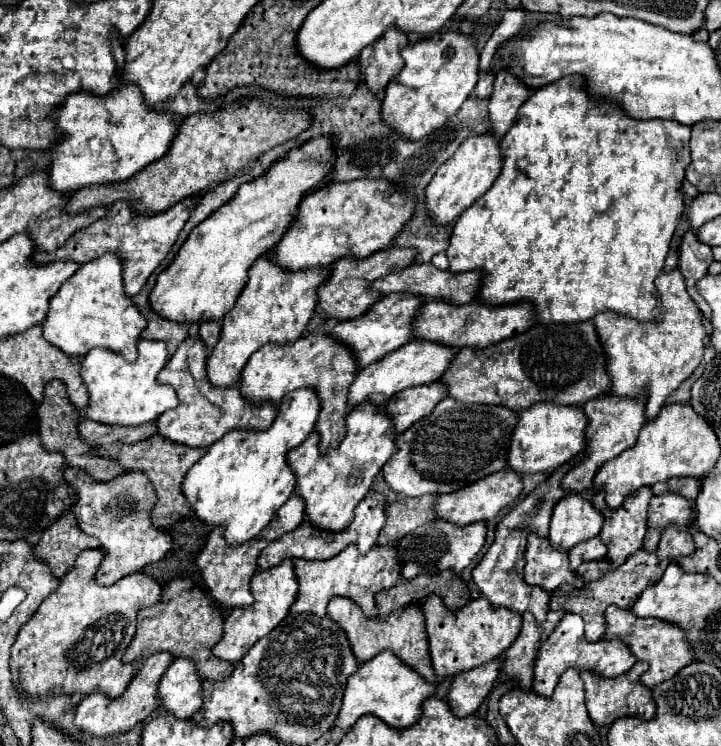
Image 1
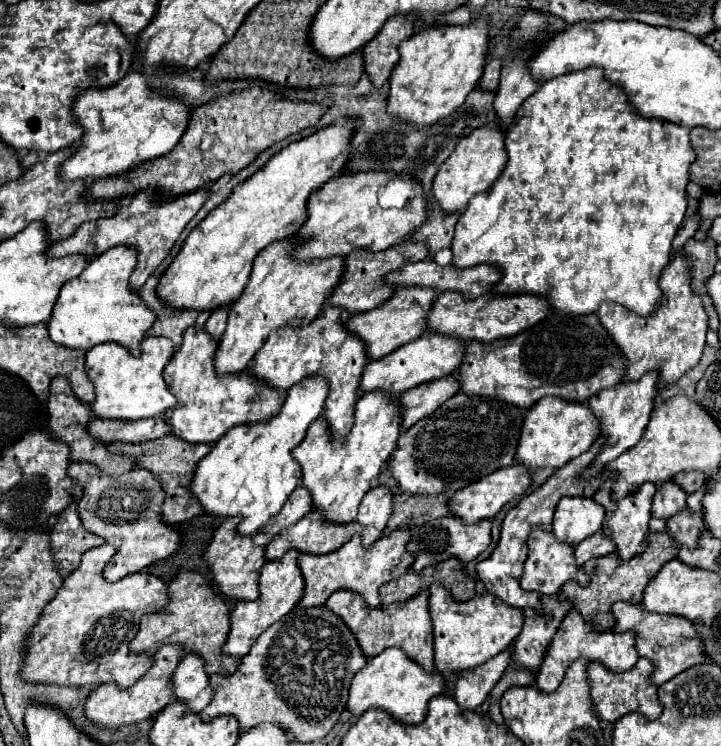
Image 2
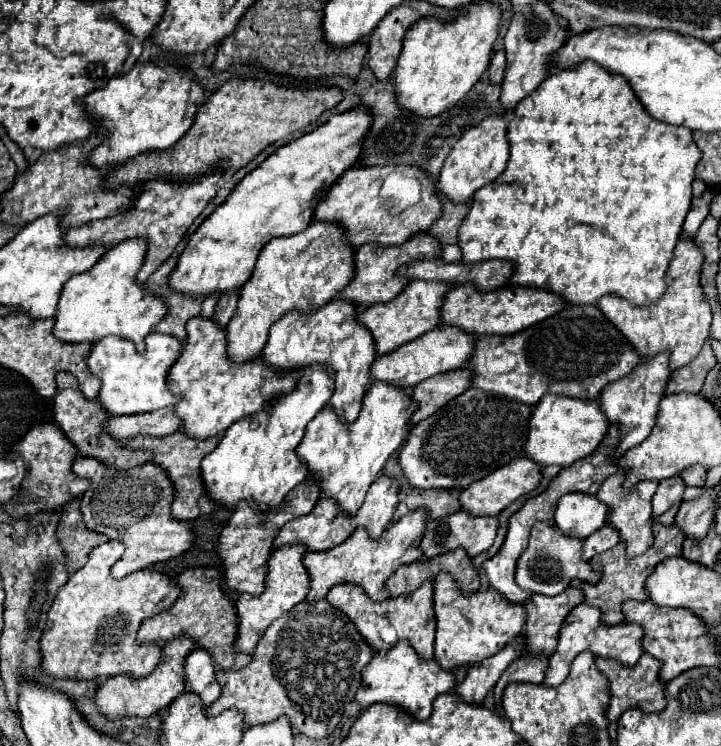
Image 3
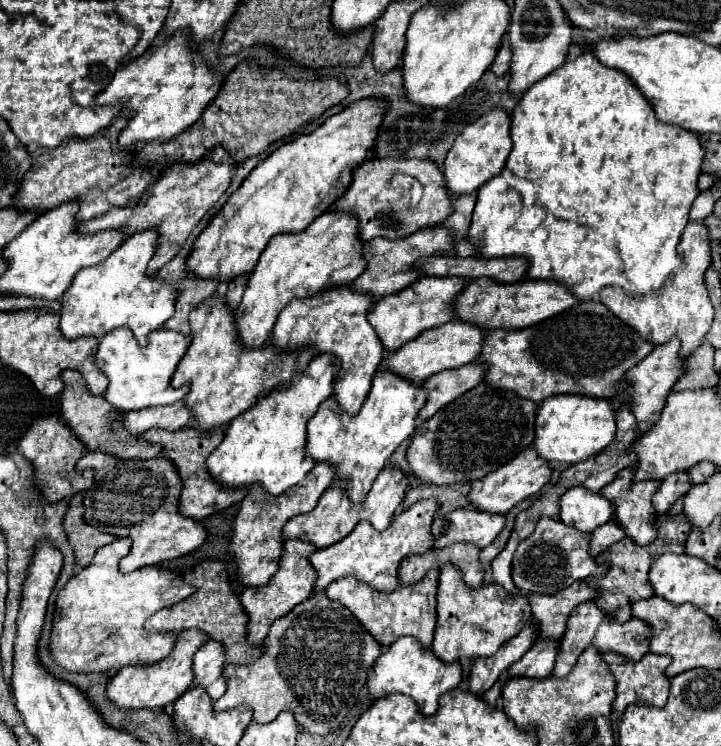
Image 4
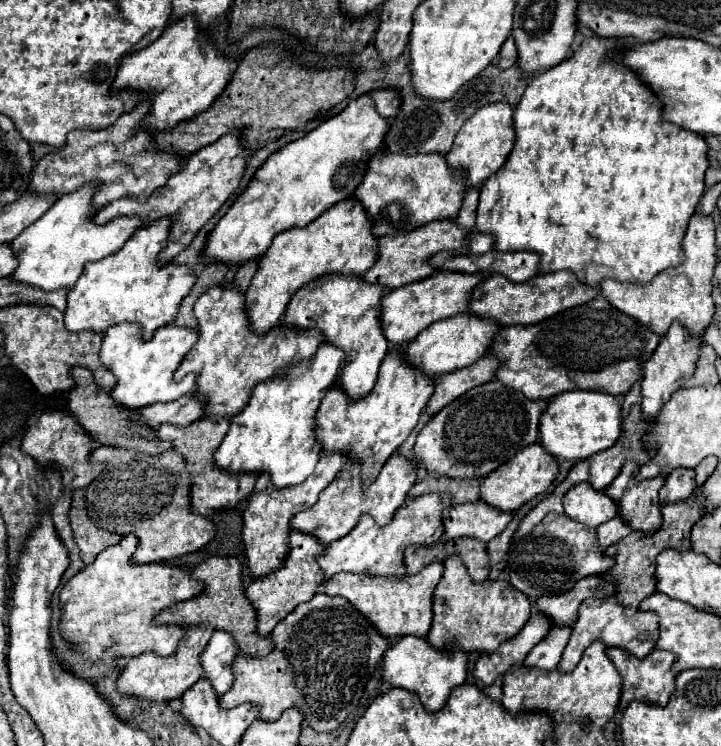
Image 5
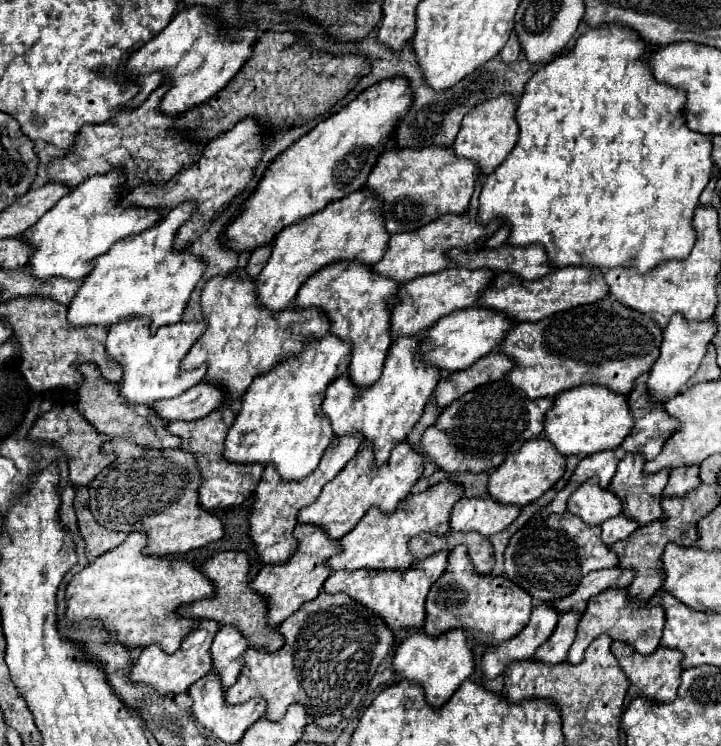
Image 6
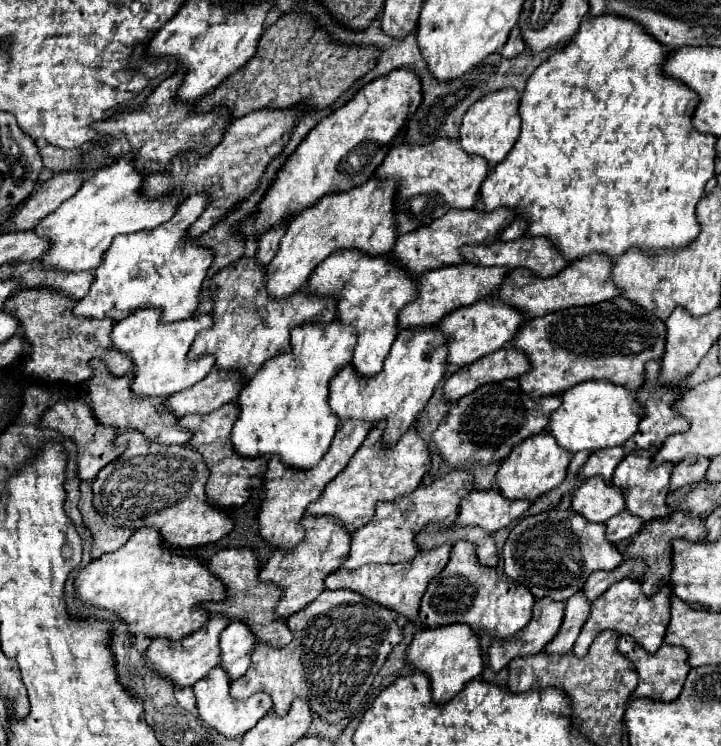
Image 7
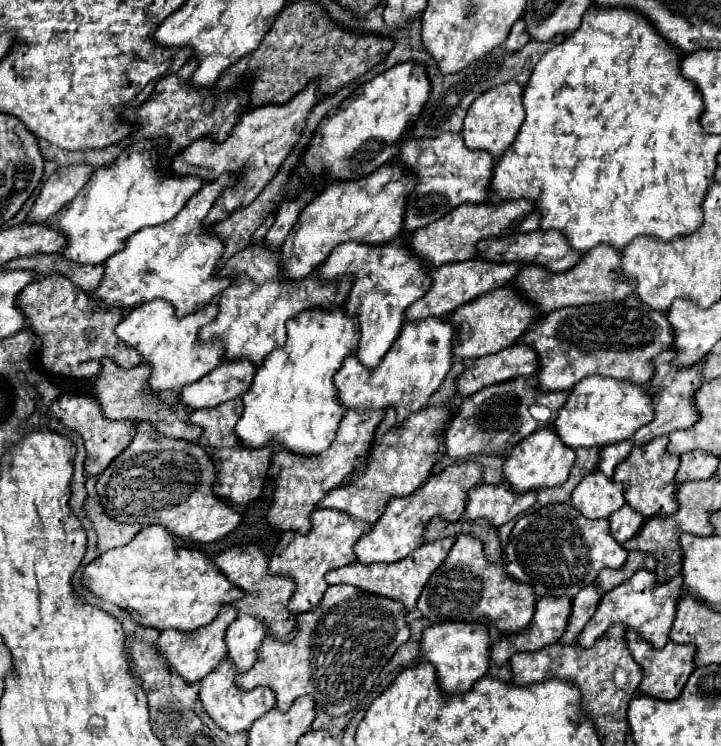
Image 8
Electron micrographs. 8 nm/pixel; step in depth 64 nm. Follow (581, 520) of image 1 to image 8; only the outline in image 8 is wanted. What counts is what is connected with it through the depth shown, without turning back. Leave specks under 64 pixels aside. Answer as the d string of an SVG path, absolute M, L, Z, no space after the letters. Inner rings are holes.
M600 472L586 474L572 492L572 506L590 520L610 518L624 502L624 486L600 476Z

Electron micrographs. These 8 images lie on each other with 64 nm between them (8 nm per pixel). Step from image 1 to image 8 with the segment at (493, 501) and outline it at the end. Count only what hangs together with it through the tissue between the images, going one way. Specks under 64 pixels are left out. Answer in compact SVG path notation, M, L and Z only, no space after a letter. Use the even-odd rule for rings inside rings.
M542 428L540 432L534 432L528 436L528 440L522 440L516 444L516 448L510 452L510 456L504 460L502 472L504 472L504 482L508 482L510 490L516 494L526 494L526 492L538 492L542 488L554 488L566 482L570 468L574 464L576 454L572 448L564 448L560 440L556 440L556 432L550 428Z

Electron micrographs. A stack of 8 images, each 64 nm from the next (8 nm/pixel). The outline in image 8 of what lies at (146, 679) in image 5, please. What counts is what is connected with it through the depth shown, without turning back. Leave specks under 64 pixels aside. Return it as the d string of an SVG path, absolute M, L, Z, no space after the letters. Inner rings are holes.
M222 608L220 614L208 624L208 626L202 626L200 630L194 630L194 632L162 632L160 638L156 640L154 648L158 650L158 654L164 658L166 666L172 668L174 672L180 674L180 678L188 684L196 684L198 680L202 680L208 672L212 672L218 662L226 656L226 644L224 644L224 632L226 628L230 626L230 622L236 618L238 614L232 612L232 608Z

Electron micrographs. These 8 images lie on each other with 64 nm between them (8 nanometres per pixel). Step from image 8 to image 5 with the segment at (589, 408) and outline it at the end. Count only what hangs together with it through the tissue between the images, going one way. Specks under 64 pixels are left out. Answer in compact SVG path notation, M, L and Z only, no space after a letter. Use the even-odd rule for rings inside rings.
M564 392L560 396L554 396L546 410L540 416L540 446L554 458L564 458L564 460L586 460L594 456L596 452L602 452L610 448L618 436L620 436L620 402L614 396L600 396L600 392Z

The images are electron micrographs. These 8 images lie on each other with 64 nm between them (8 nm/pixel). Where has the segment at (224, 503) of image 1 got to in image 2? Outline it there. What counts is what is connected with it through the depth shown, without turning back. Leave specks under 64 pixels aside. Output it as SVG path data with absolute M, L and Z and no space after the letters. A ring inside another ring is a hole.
M304 380L296 384L296 388L290 388L286 394L286 400L280 408L280 412L268 420L268 424L252 424L248 428L230 428L206 454L192 476L190 482L190 492L196 496L200 506L204 508L206 514L214 514L218 518L240 518L238 524L238 534L240 536L252 536L258 532L272 516L280 512L280 508L286 504L288 496L300 482L300 466L296 460L292 460L292 448L296 448L306 432L308 426L320 416L324 408L324 384L320 380Z

